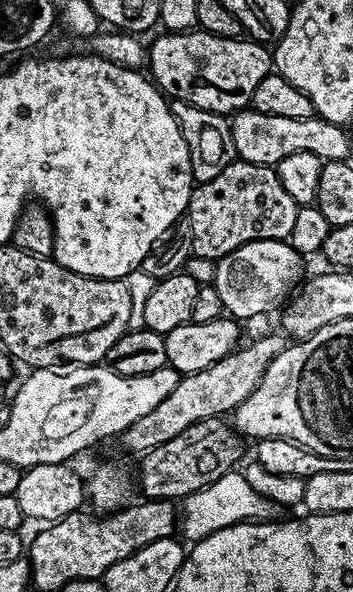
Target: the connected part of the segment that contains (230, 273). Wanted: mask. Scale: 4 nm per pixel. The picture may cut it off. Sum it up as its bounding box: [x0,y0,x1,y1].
[214,240,306,317]

